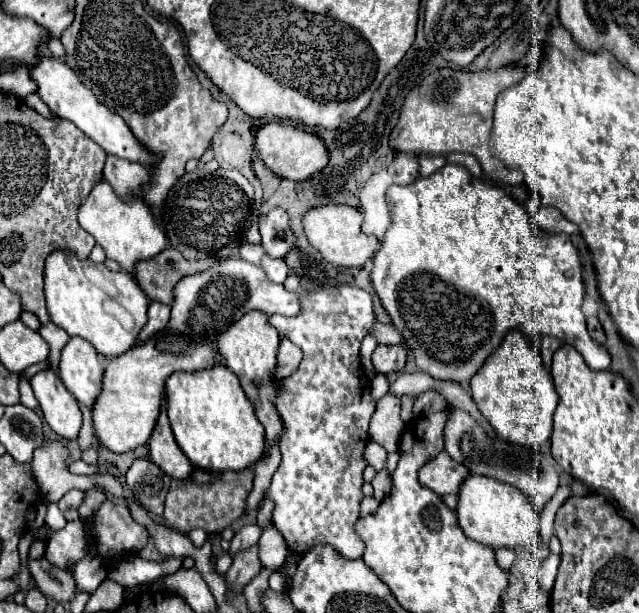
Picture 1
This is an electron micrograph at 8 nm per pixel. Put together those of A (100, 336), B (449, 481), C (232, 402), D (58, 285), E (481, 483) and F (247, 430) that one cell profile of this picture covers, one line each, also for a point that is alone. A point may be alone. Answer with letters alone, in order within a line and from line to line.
A D
B
C F
E

